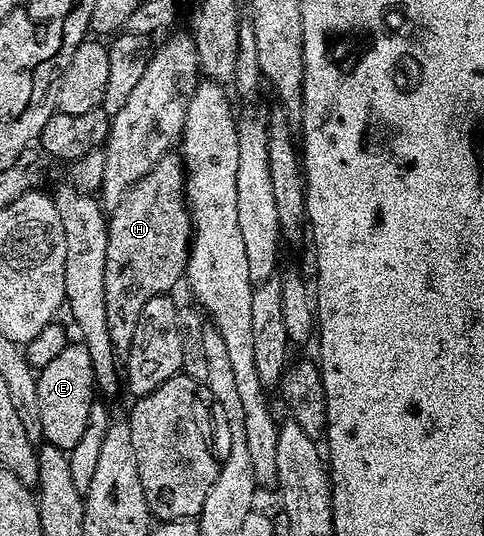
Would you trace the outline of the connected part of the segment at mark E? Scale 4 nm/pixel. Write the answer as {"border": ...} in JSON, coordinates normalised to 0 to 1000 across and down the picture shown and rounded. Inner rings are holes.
{"border":[[[145,638],[136,649],[122,653],[122,662],[76,694],[76,726],[91,826],[136,840],[151,836],[155,825],[171,817],[171,802],[180,802],[184,767],[196,752],[188,660],[180,660],[174,640]]]}

